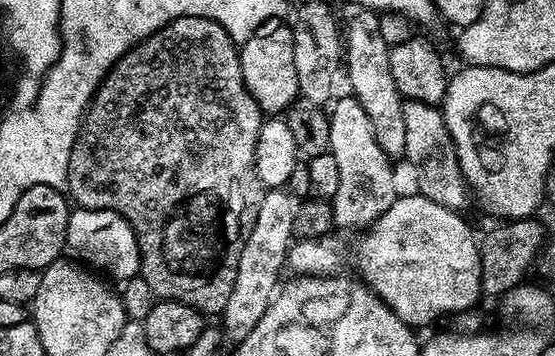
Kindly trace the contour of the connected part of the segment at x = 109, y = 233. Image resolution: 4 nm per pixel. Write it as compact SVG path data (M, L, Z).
M74 207L69 214L65 242L68 251L73 251L72 255L78 261L94 269L102 268L97 269L102 273L110 272L117 282L128 280L141 267L141 248L137 245L137 234L129 225L129 219L118 212Z

